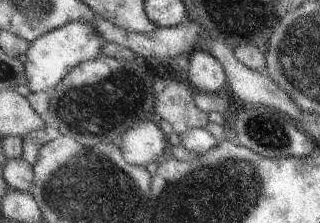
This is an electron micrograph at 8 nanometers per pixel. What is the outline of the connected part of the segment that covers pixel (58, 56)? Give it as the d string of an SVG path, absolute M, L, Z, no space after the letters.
M76 20L33 41L27 51L25 72L29 83L29 93L53 90L66 74L79 63L102 57L104 46L108 42L95 30L88 20Z

